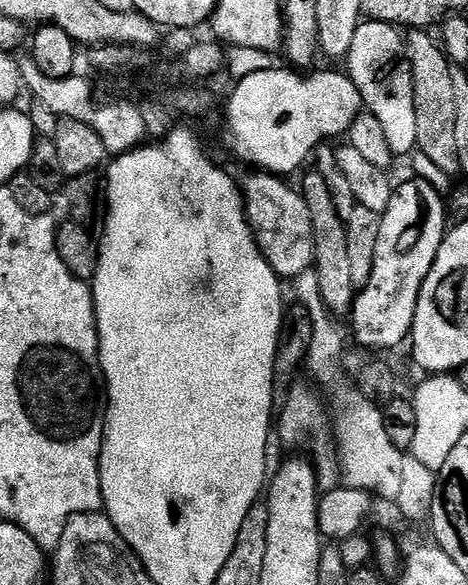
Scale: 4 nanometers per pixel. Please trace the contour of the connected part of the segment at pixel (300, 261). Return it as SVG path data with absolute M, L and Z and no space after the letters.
M253 172L239 187L245 202L245 215L267 264L271 264L278 278L292 280L313 269L313 233L305 197L285 182L288 181L271 174Z

